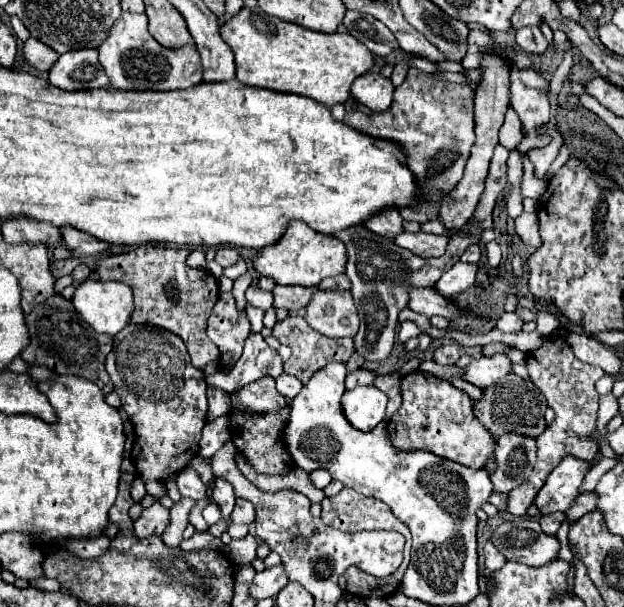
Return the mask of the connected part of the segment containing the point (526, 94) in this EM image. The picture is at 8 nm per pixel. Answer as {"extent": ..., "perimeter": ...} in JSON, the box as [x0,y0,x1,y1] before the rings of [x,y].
{"extent":[511,67,549,155],"perimeter":[[[511,67],[511,107],[519,115],[527,137],[517,145],[517,151],[525,155],[531,147],[543,147],[549,141],[537,137],[535,127],[549,121],[549,101],[547,101],[549,85],[541,77],[541,73],[531,69]]]}

